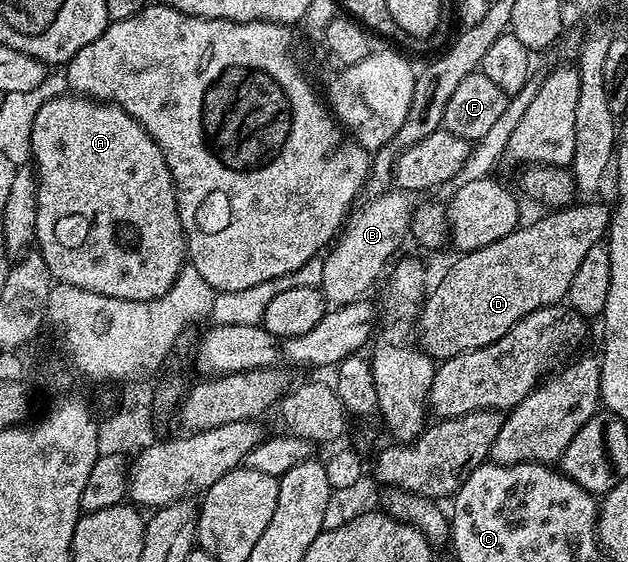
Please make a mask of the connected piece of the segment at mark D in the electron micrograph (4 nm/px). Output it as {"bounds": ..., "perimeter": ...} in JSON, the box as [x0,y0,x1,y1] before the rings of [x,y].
{"bounds":[416,202,611,362],"perimeter":[[[592,202],[590,204],[579,204],[564,209],[557,209],[548,213],[545,213],[544,217],[536,222],[532,222],[528,225],[519,225],[514,231],[508,234],[505,238],[498,239],[497,242],[490,243],[489,246],[484,246],[476,251],[470,251],[459,255],[458,259],[439,280],[435,286],[432,294],[423,301],[424,308],[420,316],[420,320],[416,322],[416,340],[418,346],[423,349],[428,356],[438,362],[450,360],[456,357],[460,353],[469,352],[472,349],[480,349],[482,346],[489,345],[490,342],[497,341],[498,338],[508,333],[514,325],[517,324],[522,318],[533,313],[534,310],[540,308],[553,307],[558,303],[561,303],[568,295],[570,283],[574,280],[574,275],[578,272],[579,263],[586,258],[586,253],[590,250],[590,246],[599,244],[603,241],[603,238],[607,235],[608,227],[611,224],[611,205],[604,202]]]}

